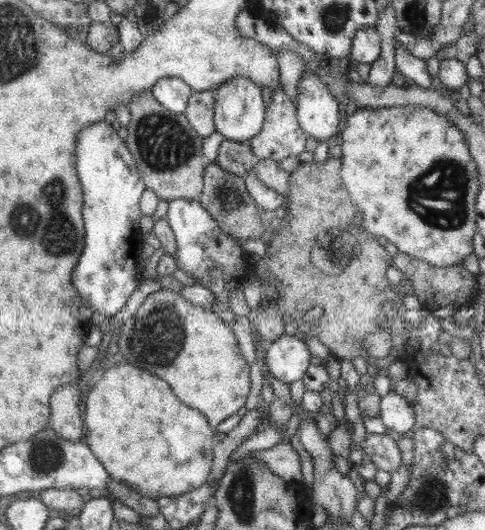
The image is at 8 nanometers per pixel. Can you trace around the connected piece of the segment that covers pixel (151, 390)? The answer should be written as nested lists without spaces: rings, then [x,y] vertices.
[[[127,362],[108,366],[101,379],[91,387],[85,400],[85,436],[87,446],[101,461],[111,479],[123,483],[147,498],[181,496],[199,489],[209,478],[214,459],[214,447],[218,444],[216,432],[206,416],[177,400],[171,387],[160,376],[153,376]]]

